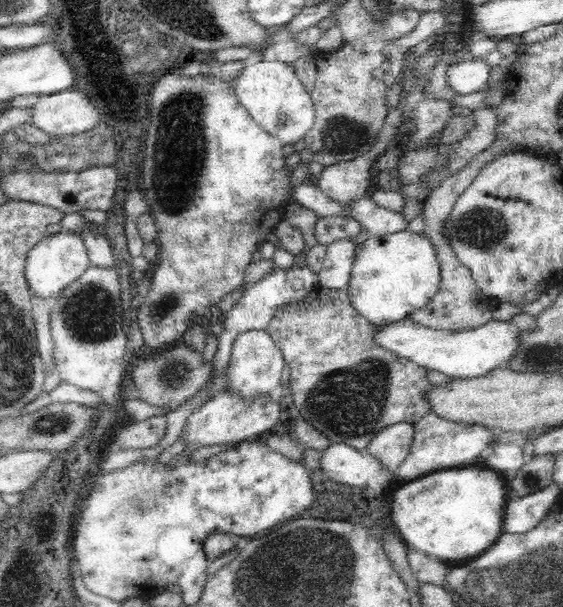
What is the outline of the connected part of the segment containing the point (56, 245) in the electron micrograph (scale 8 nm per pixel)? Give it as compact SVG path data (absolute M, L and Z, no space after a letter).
M65 231L46 235L27 255L25 280L29 290L38 297L56 299L91 264L87 253L83 237L77 233Z

